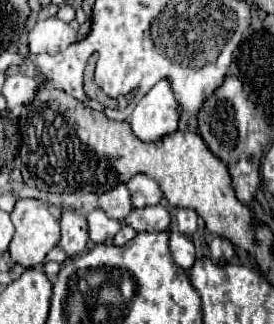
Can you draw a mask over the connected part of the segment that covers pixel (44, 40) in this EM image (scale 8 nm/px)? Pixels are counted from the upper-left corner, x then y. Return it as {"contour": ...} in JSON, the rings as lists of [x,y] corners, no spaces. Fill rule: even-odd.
{"contour":[[[47,17],[47,19],[39,19],[31,29],[29,29],[29,51],[33,55],[39,53],[57,53],[67,49],[71,43],[75,41],[75,31],[61,21],[59,17]]]}

